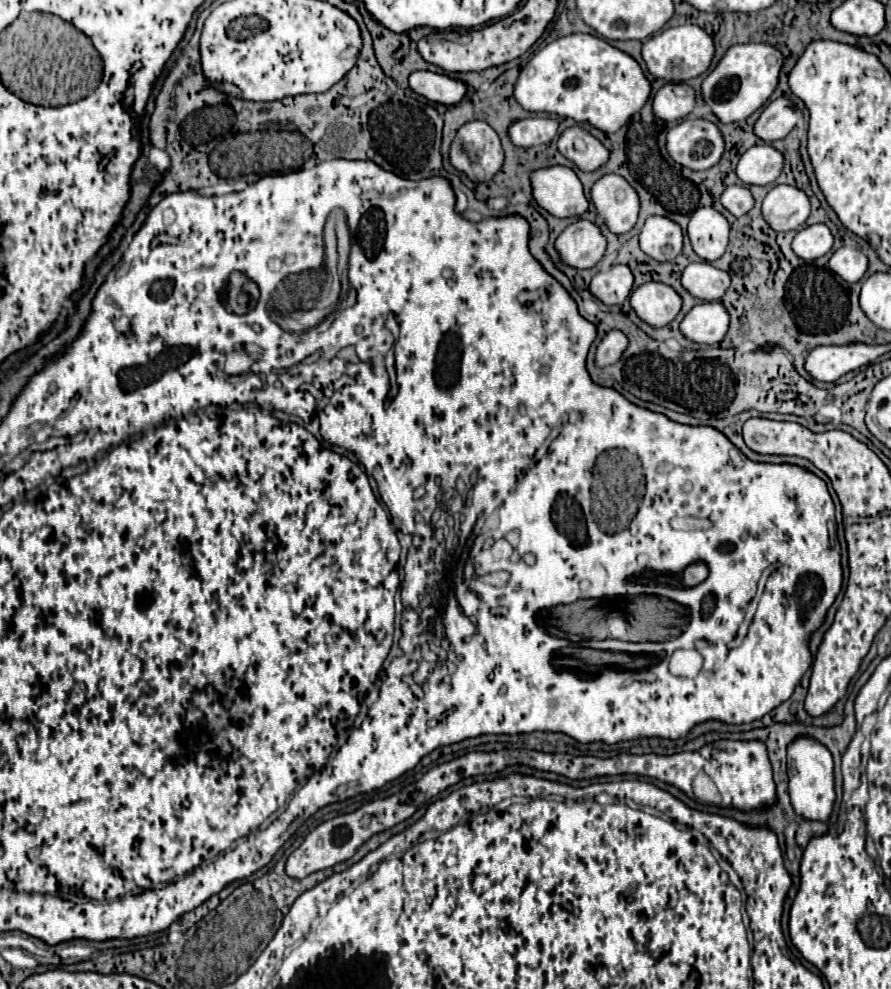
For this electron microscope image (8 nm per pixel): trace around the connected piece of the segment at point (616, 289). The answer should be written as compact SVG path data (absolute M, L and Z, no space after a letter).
M616 264L604 272L598 272L590 282L590 292L604 304L622 304L634 286L632 270L624 264Z

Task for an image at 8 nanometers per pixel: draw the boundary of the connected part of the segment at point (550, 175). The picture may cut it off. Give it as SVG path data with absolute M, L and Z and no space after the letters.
M568 166L536 170L532 174L532 194L544 210L558 218L580 216L590 206L580 178Z

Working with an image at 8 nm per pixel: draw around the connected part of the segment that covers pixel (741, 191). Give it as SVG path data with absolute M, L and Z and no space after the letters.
M728 186L722 194L722 204L734 216L744 216L754 208L754 196L746 186Z

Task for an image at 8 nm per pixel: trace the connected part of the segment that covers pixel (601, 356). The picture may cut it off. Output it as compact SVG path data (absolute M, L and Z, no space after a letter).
M620 330L608 332L596 348L596 364L600 368L614 364L624 354L624 348L628 348L628 338L624 336L624 332L620 332Z

